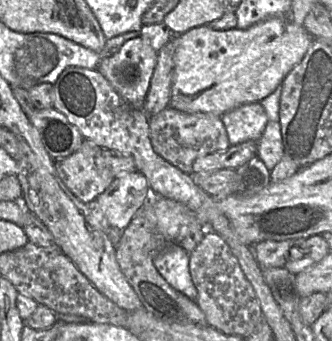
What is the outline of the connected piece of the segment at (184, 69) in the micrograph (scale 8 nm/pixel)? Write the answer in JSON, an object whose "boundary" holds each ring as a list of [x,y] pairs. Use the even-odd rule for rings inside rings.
{"boundary":[[[270,17],[247,29],[215,30],[205,25],[174,35],[173,38],[174,74],[169,106],[186,113],[212,113],[218,116],[244,104],[261,103],[301,62],[314,40],[303,25],[289,17]]]}

